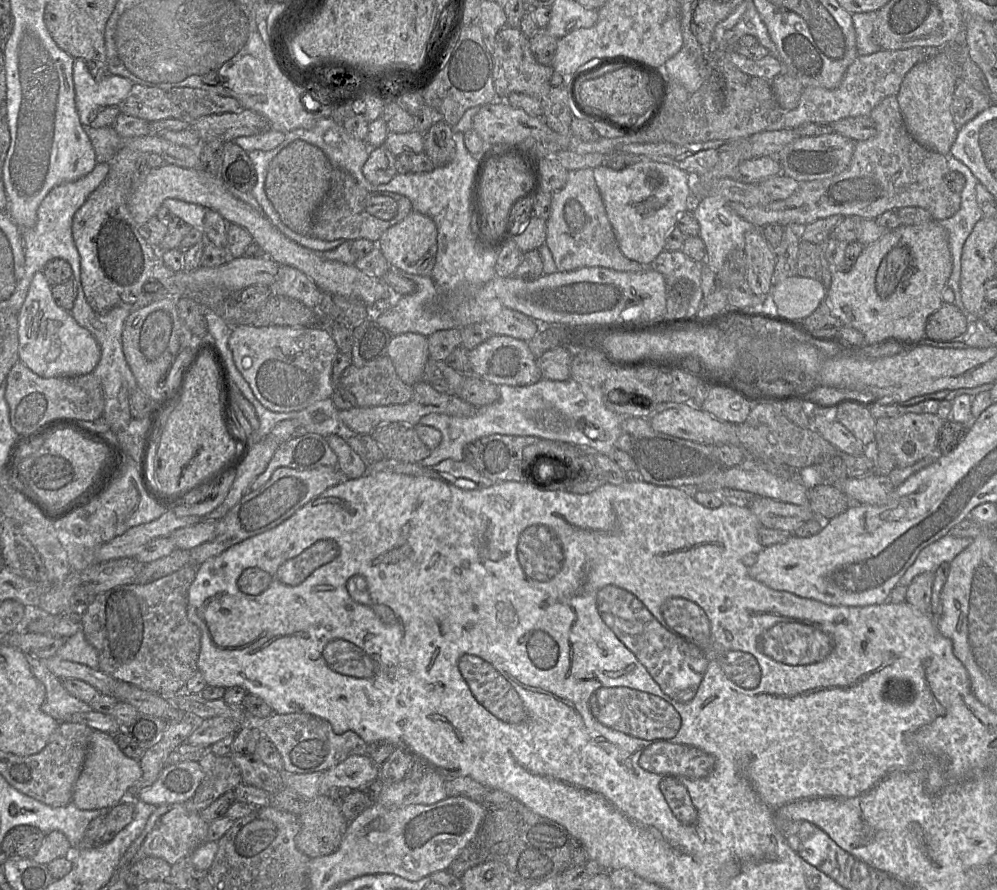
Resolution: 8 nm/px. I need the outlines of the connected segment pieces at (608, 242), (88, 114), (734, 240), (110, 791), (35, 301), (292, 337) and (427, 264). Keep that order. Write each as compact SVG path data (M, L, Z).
M592 168L569 171L565 186L552 193L551 214L546 223L545 244L560 272L595 266L622 272L640 272L650 268L628 259L621 252Z
M74 59L72 77L75 91L75 105L80 123L83 126L92 128L112 126L120 113L122 102L134 84L127 78L112 74L106 74L100 80L95 80L85 62L81 59Z
M691 194L691 207L699 222L699 237L703 240L706 247L706 259L704 264L708 265L718 275L723 267L729 252L735 249L744 248L746 234L755 229L754 225L738 216L729 206L729 202L721 196L705 196L694 201Z
M93 730L88 753L81 774L75 783L71 802L81 810L110 809L128 798L128 792L141 776L142 769L139 761L127 757L112 734Z
M37 272L18 313L19 360L43 378L91 373L100 361L100 346L94 336L77 323L70 311L56 304L51 289L44 273Z
M330 322L316 326L232 327L229 347L235 365L265 408L273 412L300 411L317 401L331 398L334 392L332 367L339 349L330 333L330 327Z
M412 211L402 221L388 228L381 235L377 246L388 262L398 270L416 275L429 275L434 268L438 251L436 224L429 216Z

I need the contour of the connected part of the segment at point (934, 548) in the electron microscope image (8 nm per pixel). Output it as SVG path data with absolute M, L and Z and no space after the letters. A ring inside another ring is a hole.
M950 534L943 536L920 551L916 560L906 570L898 584L907 587L917 575L935 572L945 562L950 564L971 542L972 538L969 537L954 537Z

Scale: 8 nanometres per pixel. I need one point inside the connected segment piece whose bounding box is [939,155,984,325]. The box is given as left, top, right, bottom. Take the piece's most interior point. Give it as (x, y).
(959, 227)

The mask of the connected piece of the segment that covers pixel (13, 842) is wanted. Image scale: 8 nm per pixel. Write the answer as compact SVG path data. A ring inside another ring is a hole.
M19 825L10 829L2 843L1 852L4 859L29 859L40 849L46 835L37 827Z

